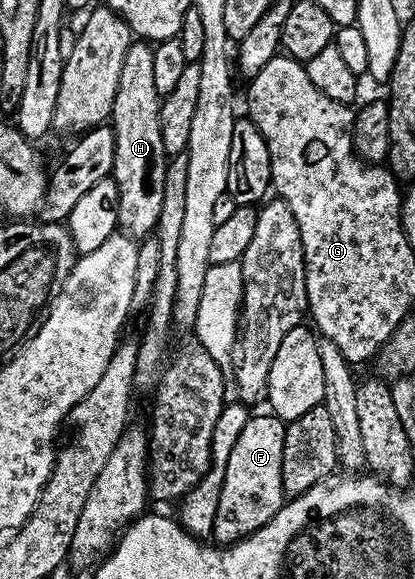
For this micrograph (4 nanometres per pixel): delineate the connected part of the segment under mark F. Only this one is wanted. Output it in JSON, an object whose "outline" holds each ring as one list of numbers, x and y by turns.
{"outline":[[272,413,264,414,254,414,249,418,247,425,243,425,243,431,239,433,239,439,235,441,235,447,231,449,231,457,227,457,227,473,223,473,223,489,219,489,219,509,215,509,213,522,211,539,214,544,228,545,247,538,252,531,258,531,263,525,267,525,267,521,271,521,287,501,282,475,286,420,278,419]]}

